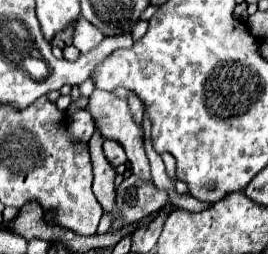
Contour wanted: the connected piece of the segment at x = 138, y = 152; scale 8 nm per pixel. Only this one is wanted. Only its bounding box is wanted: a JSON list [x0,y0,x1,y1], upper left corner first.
[88,89,152,185]

